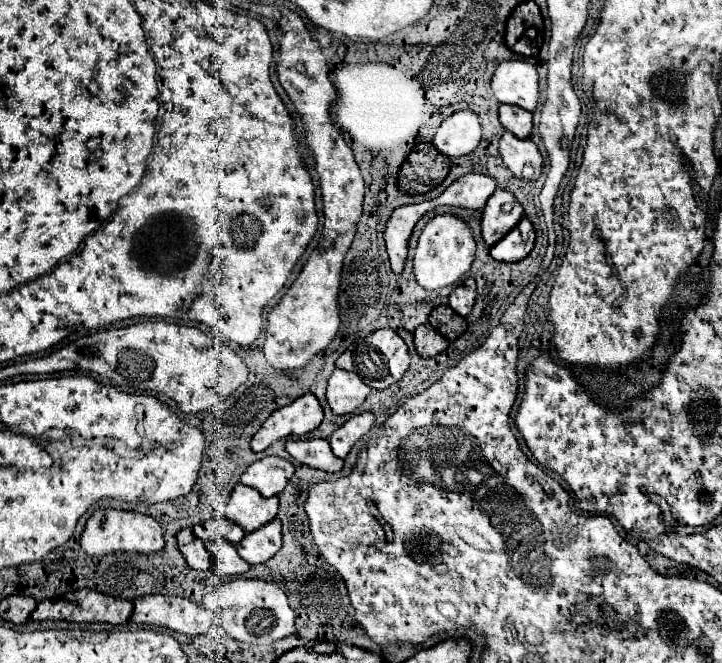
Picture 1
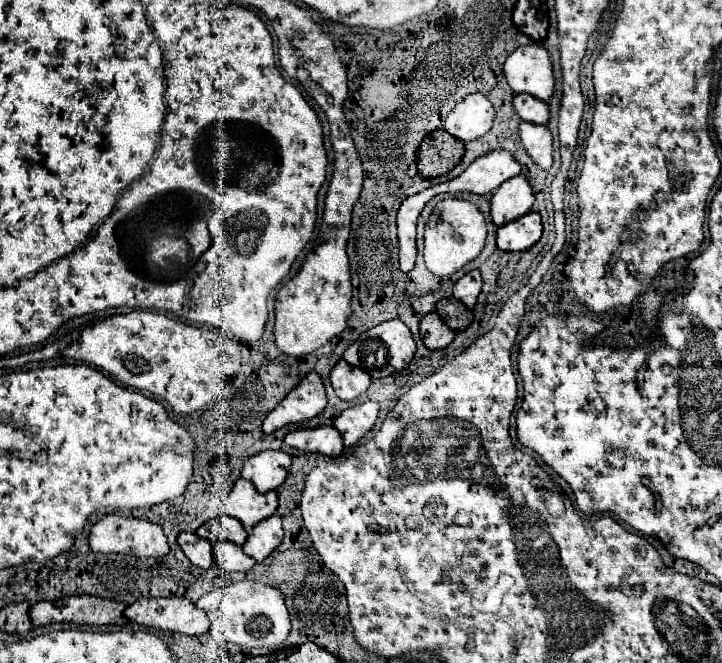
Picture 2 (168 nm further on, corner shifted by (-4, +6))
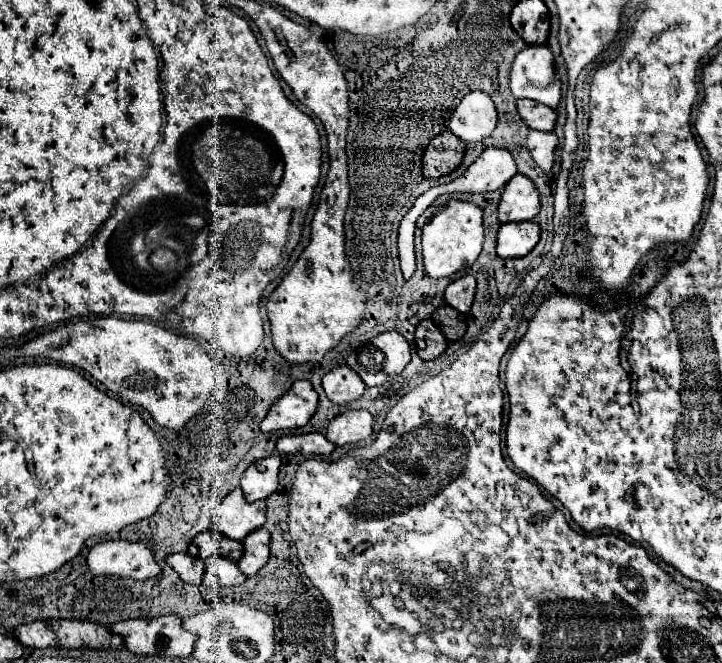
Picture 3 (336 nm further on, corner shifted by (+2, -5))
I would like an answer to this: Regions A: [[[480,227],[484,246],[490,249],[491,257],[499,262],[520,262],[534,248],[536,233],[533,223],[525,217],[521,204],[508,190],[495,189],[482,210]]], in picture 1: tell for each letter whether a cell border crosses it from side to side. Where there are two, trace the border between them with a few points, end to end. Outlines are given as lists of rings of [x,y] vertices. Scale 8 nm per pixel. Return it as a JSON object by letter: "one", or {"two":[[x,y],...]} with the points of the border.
{"A":{"two":[[524,215],[507,232],[489,248]]}}

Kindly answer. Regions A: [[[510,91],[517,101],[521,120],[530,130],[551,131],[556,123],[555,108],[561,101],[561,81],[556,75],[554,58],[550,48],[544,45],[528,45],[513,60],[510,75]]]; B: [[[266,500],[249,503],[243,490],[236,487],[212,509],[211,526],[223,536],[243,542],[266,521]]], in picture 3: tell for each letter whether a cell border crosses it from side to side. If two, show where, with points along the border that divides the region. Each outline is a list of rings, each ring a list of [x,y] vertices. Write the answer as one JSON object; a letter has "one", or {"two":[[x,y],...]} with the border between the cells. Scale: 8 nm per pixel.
{"A":{"two":[[518,100],[520,98],[536,100],[546,104],[553,110]]},"B":"one"}

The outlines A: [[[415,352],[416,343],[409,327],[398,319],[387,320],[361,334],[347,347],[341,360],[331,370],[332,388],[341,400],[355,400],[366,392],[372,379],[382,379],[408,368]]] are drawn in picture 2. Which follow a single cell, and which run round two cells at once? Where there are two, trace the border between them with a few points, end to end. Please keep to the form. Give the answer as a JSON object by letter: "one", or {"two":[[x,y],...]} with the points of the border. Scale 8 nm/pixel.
{"A":{"two":[[342,358],[350,365],[363,369],[371,379]]}}

